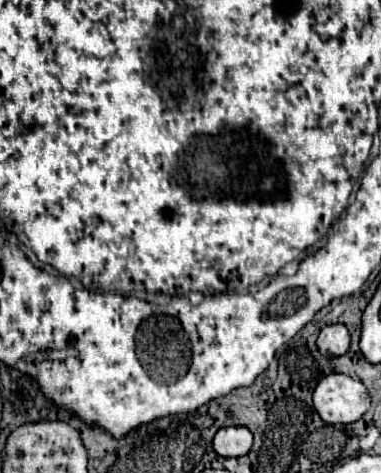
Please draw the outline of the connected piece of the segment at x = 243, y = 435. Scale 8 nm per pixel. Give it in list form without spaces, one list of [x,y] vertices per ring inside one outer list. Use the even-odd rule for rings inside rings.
[[[223,427],[213,437],[213,449],[221,457],[247,455],[253,445],[253,435],[247,427]]]

